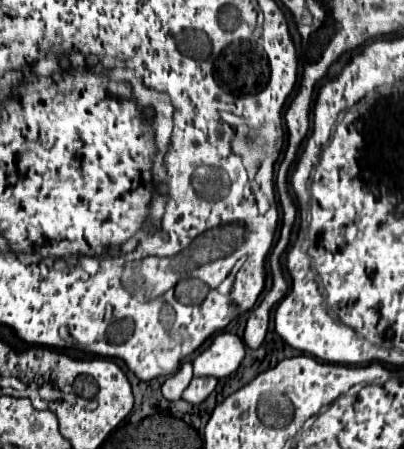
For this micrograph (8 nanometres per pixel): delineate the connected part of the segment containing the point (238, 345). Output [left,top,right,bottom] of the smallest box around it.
[193,333,245,379]

